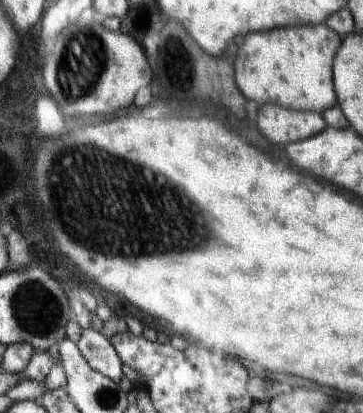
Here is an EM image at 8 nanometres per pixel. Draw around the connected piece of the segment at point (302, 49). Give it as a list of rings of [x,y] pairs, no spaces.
[[[304,24],[248,35],[234,63],[235,81],[246,99],[262,105],[271,103],[294,110],[317,111],[338,105],[333,83],[333,61],[342,37],[325,24]]]

